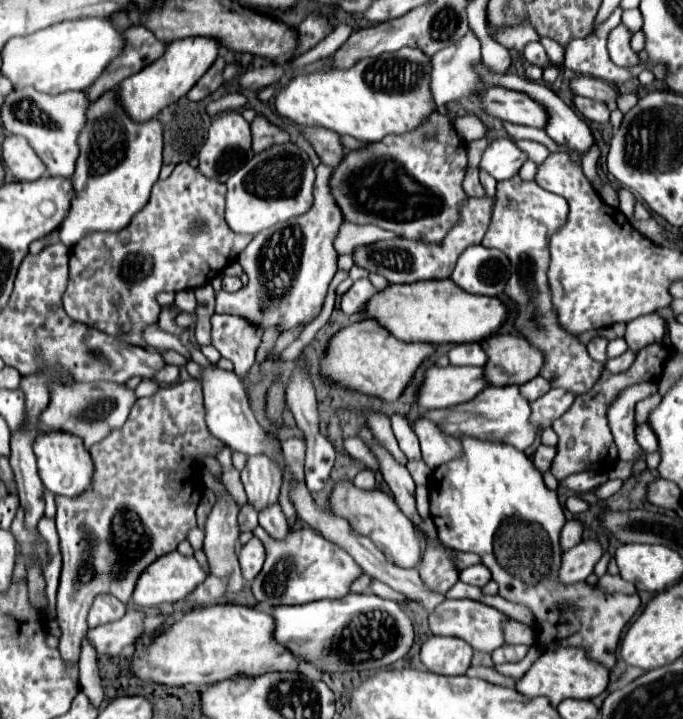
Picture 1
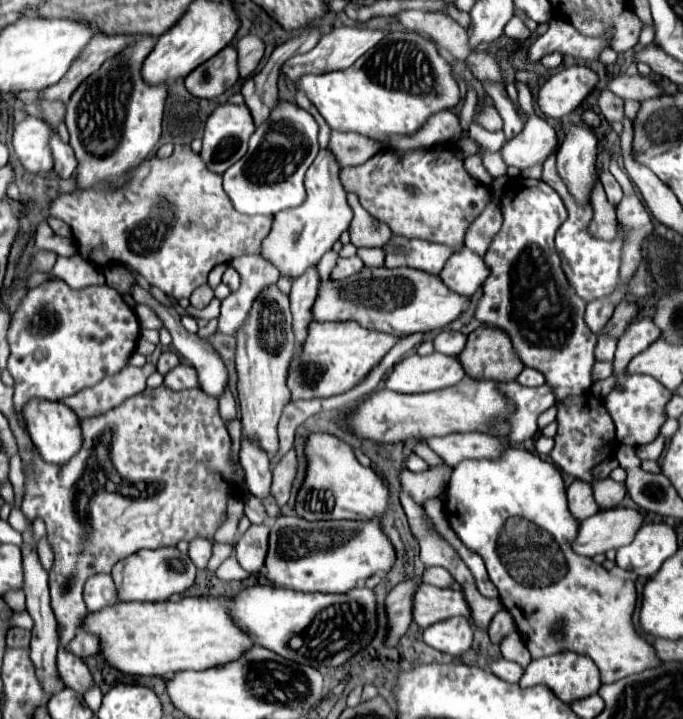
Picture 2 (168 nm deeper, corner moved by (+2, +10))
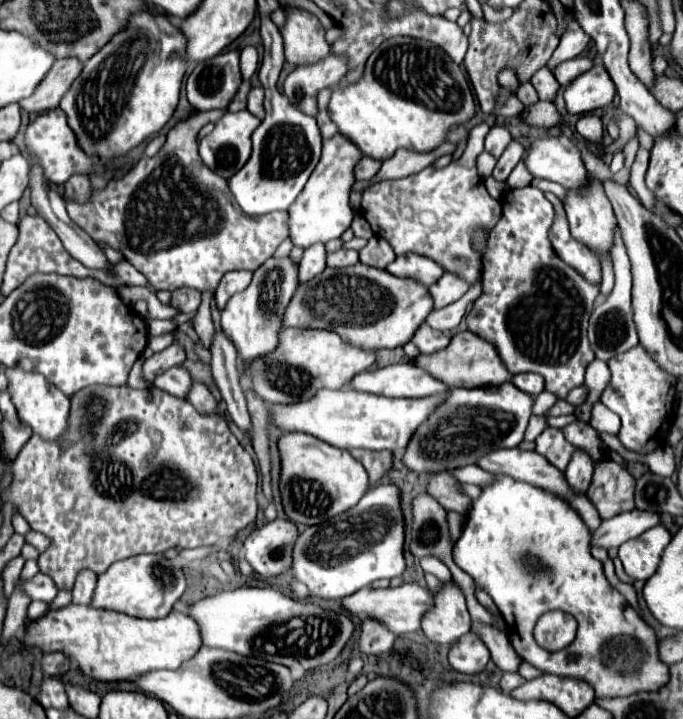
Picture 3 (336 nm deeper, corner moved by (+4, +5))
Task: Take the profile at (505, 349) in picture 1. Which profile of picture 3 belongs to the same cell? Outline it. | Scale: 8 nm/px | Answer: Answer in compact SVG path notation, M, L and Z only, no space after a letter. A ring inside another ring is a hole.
M470 331L456 333L450 339L448 347L430 355L420 353L416 359L412 359L412 363L428 371L434 379L446 383L448 387L486 387L486 385L500 385L512 379L512 375L506 371L506 365L500 363L496 347L492 343L478 339L478 335Z

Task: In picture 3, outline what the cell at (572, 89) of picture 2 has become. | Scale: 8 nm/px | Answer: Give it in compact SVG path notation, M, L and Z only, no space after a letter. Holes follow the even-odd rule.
M594 65L590 71L574 79L564 91L568 113L578 115L610 105L614 97L616 97L616 85L612 83L604 65Z

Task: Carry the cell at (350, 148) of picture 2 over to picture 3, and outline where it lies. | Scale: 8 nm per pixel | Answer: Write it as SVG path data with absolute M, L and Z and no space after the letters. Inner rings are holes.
M362 157L358 167L356 167L356 181L370 181L378 171L380 171L382 163L370 157Z

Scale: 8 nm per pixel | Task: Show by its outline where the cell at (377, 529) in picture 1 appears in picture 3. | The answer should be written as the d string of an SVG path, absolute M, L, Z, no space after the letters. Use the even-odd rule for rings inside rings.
M284 433L278 439L280 497L284 513L300 525L318 525L324 517L348 511L368 489L366 469L344 449L332 447L306 433Z

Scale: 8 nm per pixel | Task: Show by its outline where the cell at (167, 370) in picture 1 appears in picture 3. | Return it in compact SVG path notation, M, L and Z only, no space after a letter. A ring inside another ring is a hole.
M198 381L192 383L188 401L190 401L190 403L196 407L196 411L202 413L202 415L218 413L218 401L216 401L216 397L206 389L206 385L202 385L202 383L198 383Z

